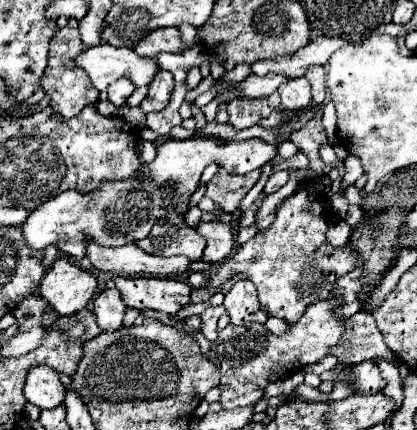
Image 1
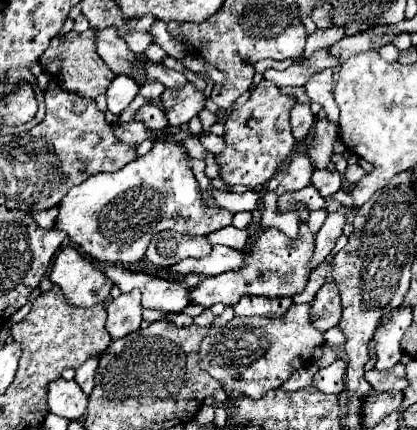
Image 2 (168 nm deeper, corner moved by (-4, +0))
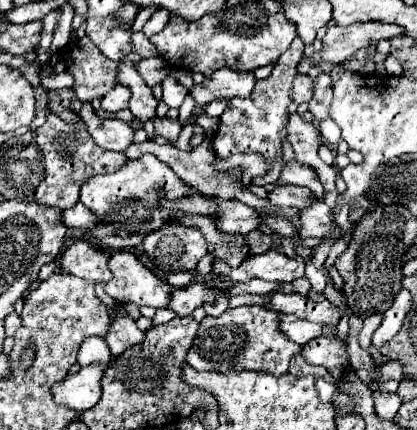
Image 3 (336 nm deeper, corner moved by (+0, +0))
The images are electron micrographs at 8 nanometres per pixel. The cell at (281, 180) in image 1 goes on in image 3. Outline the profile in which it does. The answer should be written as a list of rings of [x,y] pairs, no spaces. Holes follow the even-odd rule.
[[[278,186],[268,194],[272,204],[278,206],[296,206],[300,210],[306,210],[316,196],[308,190],[308,188],[300,188],[300,186]]]

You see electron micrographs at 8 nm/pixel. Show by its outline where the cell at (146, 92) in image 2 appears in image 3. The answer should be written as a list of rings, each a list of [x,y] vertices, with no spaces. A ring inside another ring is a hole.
[[[144,58],[136,62],[136,66],[138,66],[138,74],[146,80],[150,88],[160,84],[170,74],[170,66],[164,58]]]

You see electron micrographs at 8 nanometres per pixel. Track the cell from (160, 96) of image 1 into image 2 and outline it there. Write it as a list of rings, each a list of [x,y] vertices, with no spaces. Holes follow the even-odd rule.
[[[186,82],[182,88],[164,90],[160,94],[160,104],[164,106],[164,114],[170,126],[180,126],[190,122],[204,108],[204,92],[196,92],[192,82]]]

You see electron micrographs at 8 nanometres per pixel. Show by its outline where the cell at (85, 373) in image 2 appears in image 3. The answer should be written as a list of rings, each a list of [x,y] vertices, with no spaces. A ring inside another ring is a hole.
[[[94,336],[94,338],[86,338],[80,346],[80,352],[78,352],[78,364],[80,366],[88,366],[92,362],[110,362],[112,360],[112,354],[106,346],[106,340],[100,338],[100,336]]]

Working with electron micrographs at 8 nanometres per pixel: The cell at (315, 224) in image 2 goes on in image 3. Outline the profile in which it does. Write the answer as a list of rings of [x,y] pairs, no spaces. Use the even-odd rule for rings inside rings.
[[[276,250],[266,254],[250,254],[242,260],[238,268],[230,268],[226,262],[216,260],[212,264],[214,276],[226,276],[232,282],[248,282],[252,278],[262,278],[268,282],[290,284],[296,278],[304,278],[304,260],[288,258]]]

